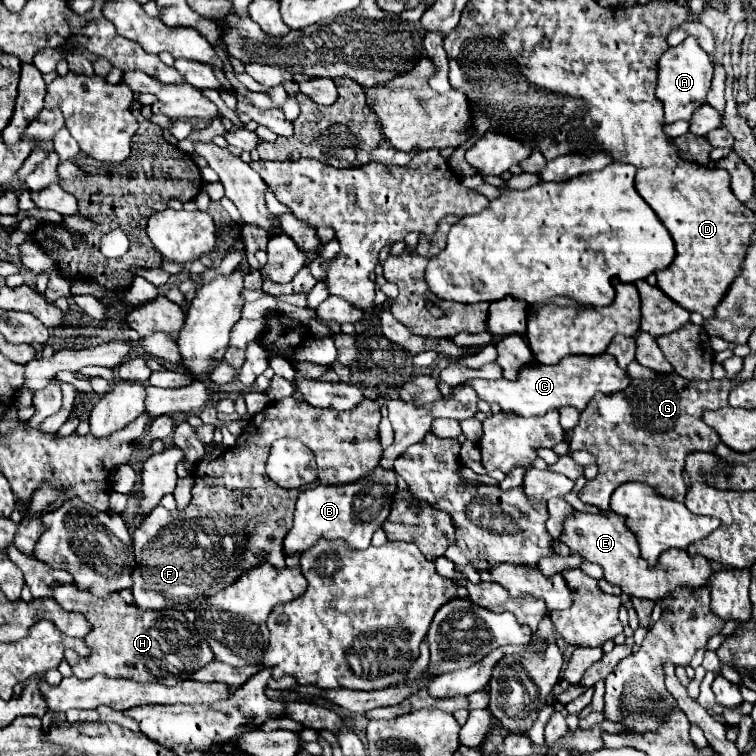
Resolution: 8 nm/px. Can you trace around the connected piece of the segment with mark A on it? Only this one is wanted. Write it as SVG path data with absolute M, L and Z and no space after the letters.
M686 38L682 44L668 48L664 56L660 58L658 68L658 88L656 96L664 104L664 122L672 124L676 120L690 120L692 112L706 102L706 94L710 90L712 82L712 60L710 56L700 48L696 38Z

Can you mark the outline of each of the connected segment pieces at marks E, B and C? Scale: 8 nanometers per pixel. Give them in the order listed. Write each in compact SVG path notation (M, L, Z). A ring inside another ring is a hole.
M574 510L572 516L564 520L562 534L558 542L566 544L570 552L578 552L588 562L600 564L606 572L606 580L614 586L620 586L624 594L648 598L648 600L662 600L668 596L676 586L704 586L708 584L708 576L712 574L710 562L704 556L690 556L686 550L668 550L660 554L656 566L648 566L646 560L640 558L640 548L636 544L636 536L624 528L624 518L616 516L610 510L600 512L578 512Z
M376 466L372 474L362 476L356 482L340 486L312 486L300 492L296 500L294 524L284 538L286 554L304 552L304 548L310 548L320 538L340 538L354 548L368 548L374 530L378 530L390 514L392 498L396 494L396 478L398 474L392 468L384 470L382 466Z
M610 354L600 356L566 356L560 364L542 366L534 364L520 372L518 380L470 380L472 388L478 396L488 404L500 404L504 412L520 414L520 416L544 416L548 410L558 410L562 406L574 406L576 410L584 410L588 400L596 394L620 392L630 386L630 376L616 364L616 358Z

